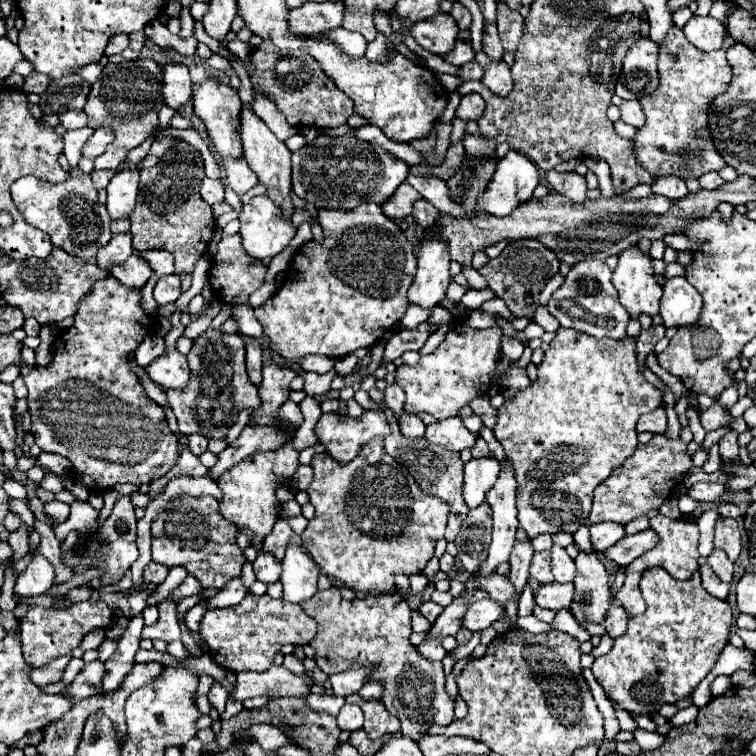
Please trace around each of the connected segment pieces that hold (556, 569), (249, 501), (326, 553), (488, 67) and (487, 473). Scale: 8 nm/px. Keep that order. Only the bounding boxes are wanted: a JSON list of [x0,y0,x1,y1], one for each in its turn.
[[552,545,574,583],[216,441,298,547],[300,439,448,593],[476,51,514,97],[464,457,500,507]]

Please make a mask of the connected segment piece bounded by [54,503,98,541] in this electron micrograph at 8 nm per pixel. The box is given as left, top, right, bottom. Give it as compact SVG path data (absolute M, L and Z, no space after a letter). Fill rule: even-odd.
M72 503L72 517L64 521L62 525L54 527L56 539L64 541L70 531L82 531L82 533L94 533L98 529L98 511L90 503Z

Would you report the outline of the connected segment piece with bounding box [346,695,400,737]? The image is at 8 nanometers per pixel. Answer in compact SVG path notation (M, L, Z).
M358 695L346 697L346 703L356 703L364 711L364 731L370 737L384 737L384 735L396 735L400 733L400 721L390 715L382 701L362 701Z

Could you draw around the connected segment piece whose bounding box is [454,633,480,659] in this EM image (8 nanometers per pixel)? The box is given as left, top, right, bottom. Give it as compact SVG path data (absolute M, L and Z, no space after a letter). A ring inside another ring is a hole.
M474 633L472 639L470 639L466 645L458 645L458 647L454 649L454 657L456 657L456 659L462 659L462 657L470 655L478 643L480 643L480 633Z

